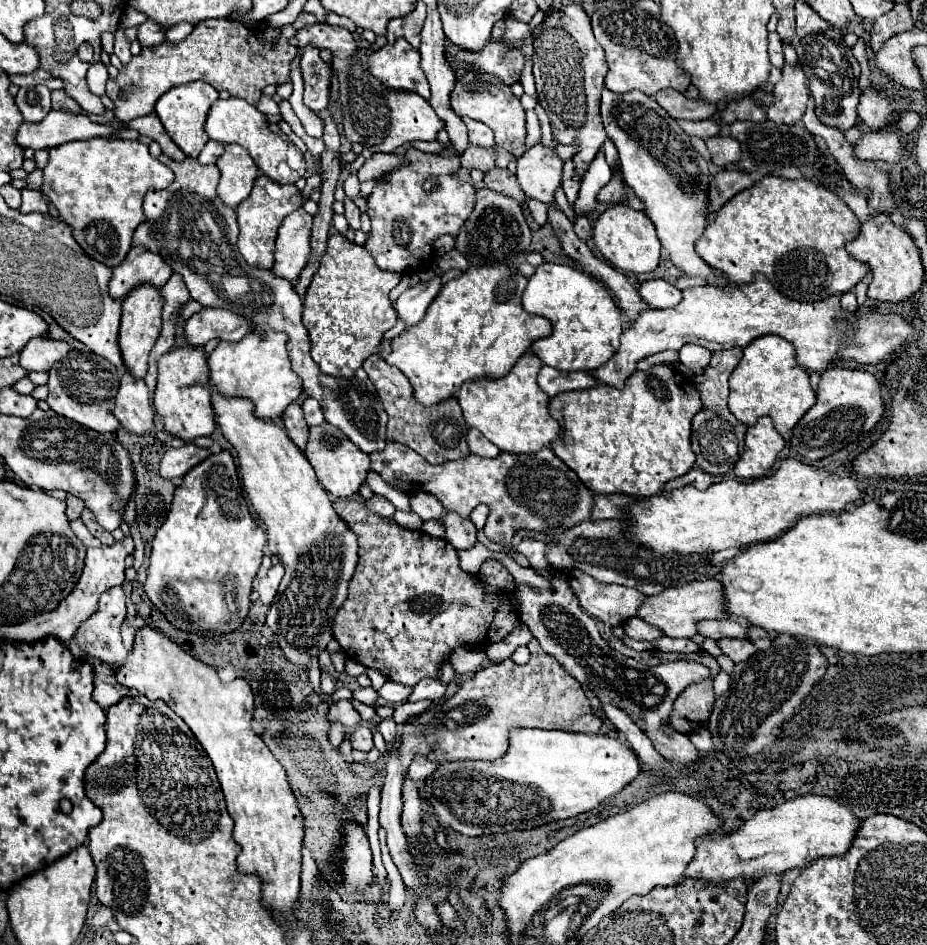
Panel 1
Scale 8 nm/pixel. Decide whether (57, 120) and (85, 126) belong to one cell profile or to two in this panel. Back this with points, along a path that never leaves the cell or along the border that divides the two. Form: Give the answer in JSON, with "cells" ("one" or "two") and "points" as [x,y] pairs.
{"cells":"one","points":[[71,123]]}

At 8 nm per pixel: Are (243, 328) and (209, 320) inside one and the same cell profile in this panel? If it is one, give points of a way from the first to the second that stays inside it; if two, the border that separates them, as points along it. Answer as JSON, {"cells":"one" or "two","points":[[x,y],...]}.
{"cells":"one","points":[[242,322]]}

